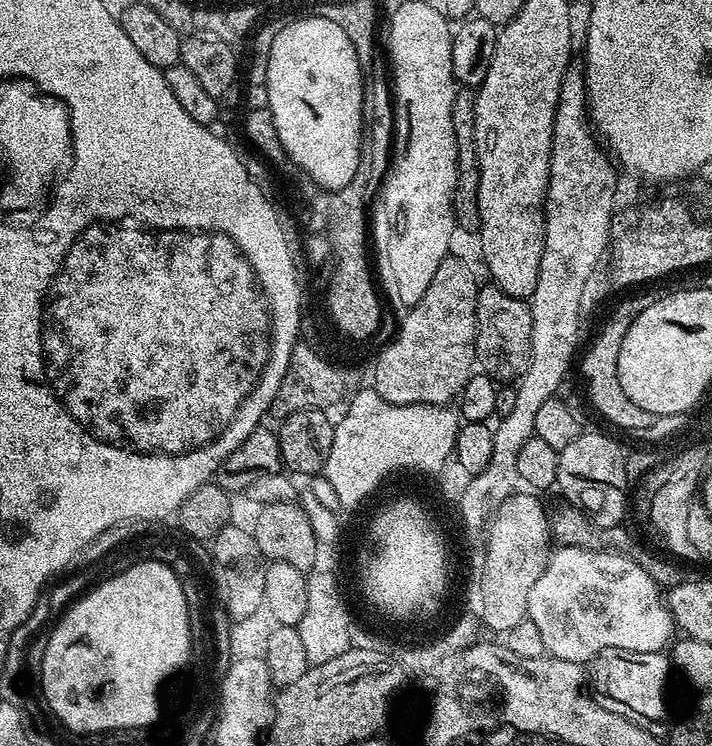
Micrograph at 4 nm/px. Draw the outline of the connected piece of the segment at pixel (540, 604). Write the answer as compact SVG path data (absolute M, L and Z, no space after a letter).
M559 547L550 557L547 566L543 570L542 577L535 582L532 591L530 592L530 602L527 603L528 615L527 619L534 622L541 631L542 642L545 651L554 657L563 658L567 661L578 662L583 664L591 663L591 660L596 657L604 649L624 649L632 650L634 653L650 653L665 651L673 641L676 634L676 627L673 622L672 613L668 609L667 603L664 601L660 587L655 581L646 574L638 563L634 562L628 556L624 556L619 552L611 550L590 551L582 547Z

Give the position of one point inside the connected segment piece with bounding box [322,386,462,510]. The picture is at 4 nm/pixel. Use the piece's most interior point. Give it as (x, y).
(373, 440)

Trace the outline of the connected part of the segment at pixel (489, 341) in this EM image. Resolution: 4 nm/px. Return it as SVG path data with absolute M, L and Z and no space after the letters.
M485 284L485 288L483 285L476 293L476 359L479 367L493 380L512 382L530 366L532 319L529 301L506 294L497 284Z

